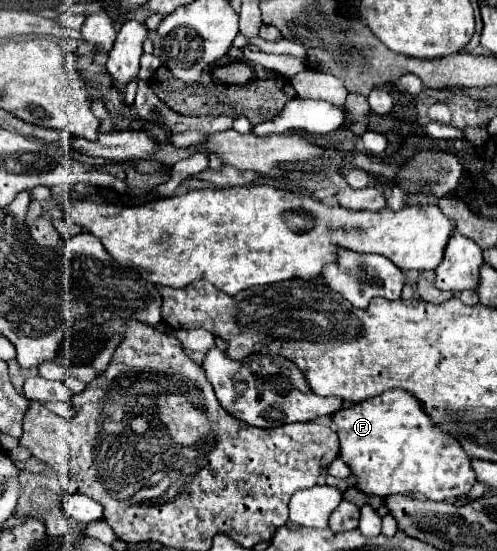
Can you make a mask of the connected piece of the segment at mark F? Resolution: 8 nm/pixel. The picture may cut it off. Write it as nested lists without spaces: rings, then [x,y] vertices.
[[[392,389],[372,399],[364,399],[364,403],[340,409],[336,411],[336,415],[332,415],[332,421],[336,423],[340,437],[340,459],[350,467],[350,473],[356,477],[354,489],[362,491],[364,495],[378,497],[388,497],[392,493],[422,493],[432,501],[446,501],[450,497],[466,495],[470,487],[476,483],[476,475],[470,467],[468,455],[454,437],[440,429],[434,429],[430,419],[420,409],[420,403],[412,397],[414,395],[410,395],[408,391]]]

